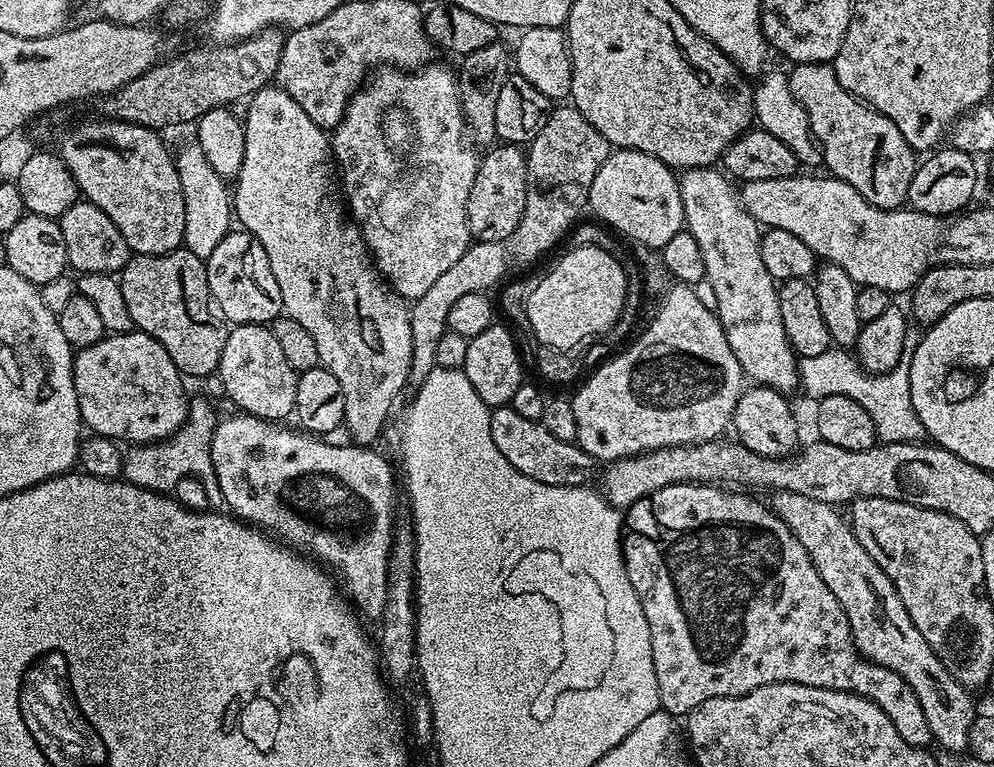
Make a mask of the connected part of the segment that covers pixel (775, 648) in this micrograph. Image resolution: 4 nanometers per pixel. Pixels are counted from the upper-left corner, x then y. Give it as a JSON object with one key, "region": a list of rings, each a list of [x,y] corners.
{"region":[[[671,484],[662,490],[653,492],[650,497],[652,516],[661,528],[660,536],[628,536],[622,540],[624,550],[624,565],[626,574],[630,578],[630,586],[634,586],[634,594],[638,594],[638,602],[642,602],[642,614],[646,614],[646,622],[650,625],[650,646],[654,650],[654,674],[658,674],[658,694],[660,707],[663,711],[677,718],[687,717],[702,702],[710,698],[726,698],[727,696],[741,696],[750,694],[750,690],[758,690],[758,686],[771,684],[801,684],[815,688],[829,688],[839,692],[855,692],[857,696],[864,696],[873,700],[894,722],[894,730],[902,734],[902,738],[915,748],[928,748],[933,743],[930,734],[930,722],[926,706],[918,702],[918,694],[894,674],[894,670],[886,670],[877,664],[870,664],[854,646],[854,638],[850,630],[850,622],[834,594],[830,594],[830,586],[822,582],[818,570],[814,570],[814,562],[806,554],[802,542],[794,538],[794,534],[772,512],[767,503],[759,504],[748,496],[743,496],[740,490],[725,490],[720,486],[710,484]]]}

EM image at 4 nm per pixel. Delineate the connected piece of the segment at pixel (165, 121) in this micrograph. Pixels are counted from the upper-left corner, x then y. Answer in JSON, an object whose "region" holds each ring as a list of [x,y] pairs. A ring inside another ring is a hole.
{"region":[[[283,27],[264,28],[245,40],[234,40],[231,44],[217,43],[216,48],[192,48],[173,60],[161,59],[146,74],[134,78],[134,82],[126,82],[117,92],[109,92],[99,101],[105,117],[125,120],[138,126],[146,126],[153,130],[165,130],[171,124],[188,124],[200,119],[206,110],[214,110],[235,105],[235,100],[247,101],[254,93],[269,87],[275,81],[278,62],[282,58],[282,46],[286,35]]]}

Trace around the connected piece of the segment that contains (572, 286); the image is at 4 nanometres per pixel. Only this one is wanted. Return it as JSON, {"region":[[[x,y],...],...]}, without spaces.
{"region":[[[581,244],[579,248],[569,247],[564,257],[532,285],[532,293],[528,295],[526,306],[522,309],[523,319],[528,319],[532,332],[536,335],[536,344],[557,350],[572,350],[583,340],[591,336],[603,337],[614,326],[614,322],[622,314],[623,302],[626,301],[626,274],[622,266],[606,250],[593,245]]]}

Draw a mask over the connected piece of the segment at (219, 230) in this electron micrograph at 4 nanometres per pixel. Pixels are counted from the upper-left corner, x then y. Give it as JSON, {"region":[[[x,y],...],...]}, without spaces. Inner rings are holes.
{"region":[[[195,142],[188,145],[174,156],[178,178],[182,182],[182,198],[186,202],[186,230],[183,247],[200,260],[208,261],[210,254],[218,247],[218,242],[226,238],[234,224],[234,200],[226,189],[226,182],[214,171],[214,166],[206,162],[206,154],[202,154],[202,146]]]}

